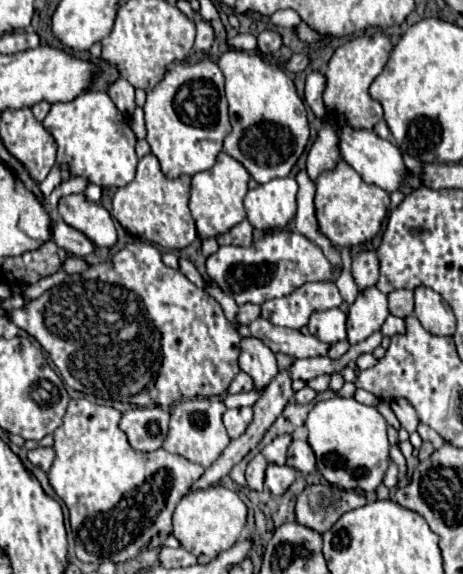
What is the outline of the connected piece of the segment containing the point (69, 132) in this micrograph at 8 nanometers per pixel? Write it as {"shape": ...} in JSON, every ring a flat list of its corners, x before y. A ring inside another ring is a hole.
{"shape":[[90,90,72,102,56,102,42,124,58,142,58,164,68,164,72,176,86,176,92,184,102,188,126,186,134,178,138,164,134,152,136,136,128,118,118,112,106,92]]}

